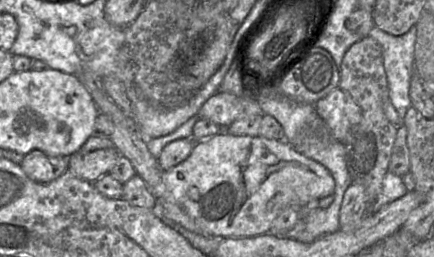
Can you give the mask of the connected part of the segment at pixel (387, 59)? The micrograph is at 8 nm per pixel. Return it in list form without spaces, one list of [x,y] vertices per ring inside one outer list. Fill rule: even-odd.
[[[416,25],[401,36],[388,34],[377,26],[368,34],[382,47],[389,99],[398,113],[400,125],[404,125],[405,115],[412,106],[410,84],[414,74],[416,35]]]

